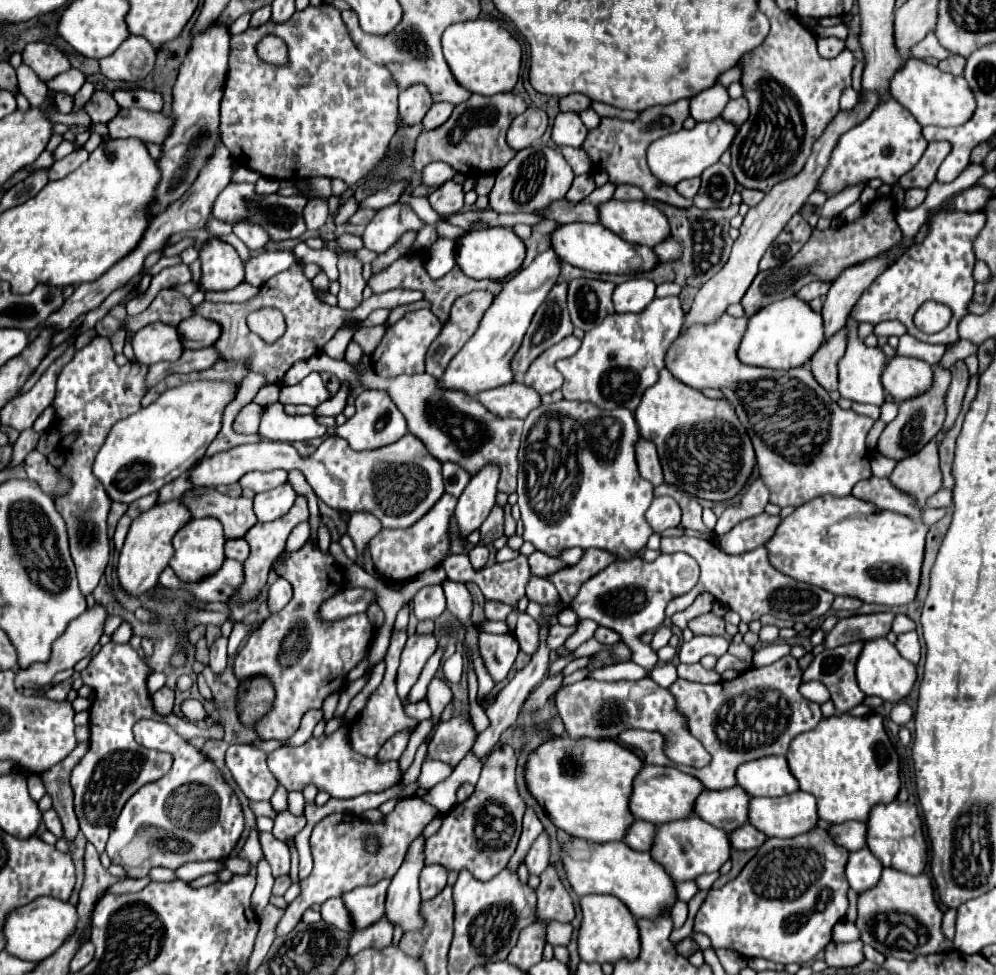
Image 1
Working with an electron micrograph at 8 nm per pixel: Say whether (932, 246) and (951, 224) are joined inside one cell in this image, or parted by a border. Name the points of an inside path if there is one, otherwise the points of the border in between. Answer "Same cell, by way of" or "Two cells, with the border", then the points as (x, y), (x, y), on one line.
Same cell, by way of (928, 243)

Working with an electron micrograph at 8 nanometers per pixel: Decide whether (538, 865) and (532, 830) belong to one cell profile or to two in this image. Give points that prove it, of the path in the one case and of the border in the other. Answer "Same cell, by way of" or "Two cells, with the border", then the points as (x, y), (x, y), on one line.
Two cells, with the border (525, 862), (526, 856), (528, 855), (528, 852), (530, 851), (532, 844), (540, 837), (540, 834), (542, 834), (543, 831)

